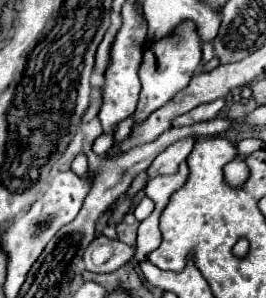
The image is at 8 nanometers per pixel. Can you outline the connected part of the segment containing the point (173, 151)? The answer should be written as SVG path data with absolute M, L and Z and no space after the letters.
M184 137L182 141L176 141L174 145L166 147L154 161L152 165L146 169L148 171L148 177L152 179L154 175L168 175L168 173L176 173L178 165L182 161L186 161L188 153L192 151L196 143L196 137Z

